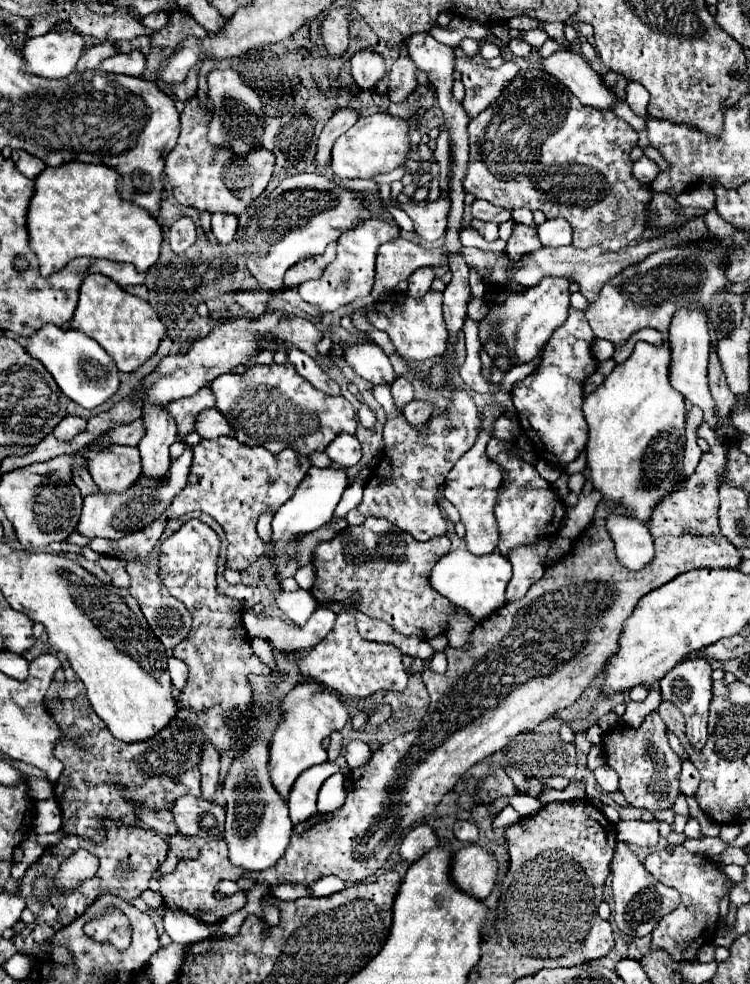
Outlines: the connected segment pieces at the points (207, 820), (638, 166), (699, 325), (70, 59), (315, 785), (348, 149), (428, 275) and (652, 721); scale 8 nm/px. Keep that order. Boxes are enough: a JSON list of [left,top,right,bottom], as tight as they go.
[[170,795,224,837],[634,155,660,187],[670,309,716,431],[22,27,84,79],[288,763,342,823],[332,111,422,179],[408,269,434,297],[602,711,680,811]]

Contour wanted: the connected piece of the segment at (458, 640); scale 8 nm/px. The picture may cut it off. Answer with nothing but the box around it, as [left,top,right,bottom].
[446,615,476,649]

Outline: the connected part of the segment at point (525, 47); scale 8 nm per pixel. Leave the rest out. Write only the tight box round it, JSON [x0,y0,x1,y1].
[508,39,532,57]

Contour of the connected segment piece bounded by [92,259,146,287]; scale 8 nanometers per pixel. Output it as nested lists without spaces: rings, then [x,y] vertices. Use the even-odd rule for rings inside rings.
[[[98,259],[96,265],[92,267],[92,271],[104,273],[106,277],[116,279],[116,283],[120,283],[122,287],[124,285],[140,285],[140,283],[144,283],[144,277],[146,277],[144,273],[138,273],[134,265],[112,263],[112,261],[106,261],[106,259]]]

